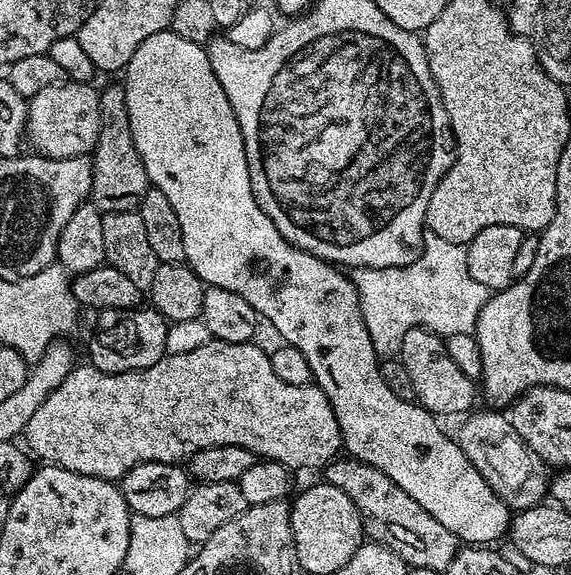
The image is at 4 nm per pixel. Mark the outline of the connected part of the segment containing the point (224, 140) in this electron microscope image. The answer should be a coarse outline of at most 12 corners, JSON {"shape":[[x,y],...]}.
{"shape":[[203,44],[124,68],[132,141],[203,283],[300,349],[353,458],[463,544],[484,477],[396,397],[353,282],[254,198]]}

